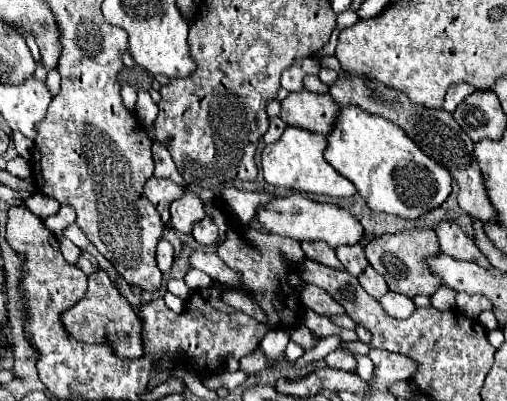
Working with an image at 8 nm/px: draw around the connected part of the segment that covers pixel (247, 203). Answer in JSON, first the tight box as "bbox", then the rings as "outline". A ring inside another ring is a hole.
{"bbox":[223,187,273,223],"outline":[[[229,187],[223,191],[223,199],[229,203],[229,207],[237,213],[241,223],[249,223],[255,219],[257,209],[267,205],[273,195],[271,193],[247,193],[247,191],[237,191],[235,187]]]}

